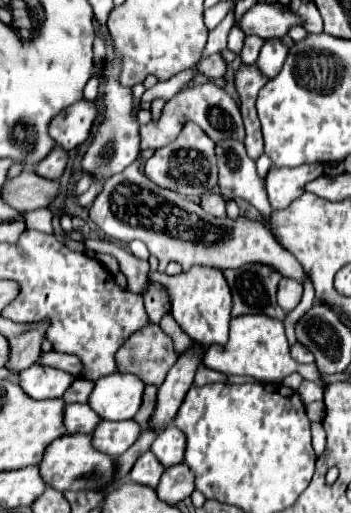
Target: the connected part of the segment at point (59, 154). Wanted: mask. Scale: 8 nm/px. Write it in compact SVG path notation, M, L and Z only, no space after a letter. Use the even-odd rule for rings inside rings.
M55 148L39 166L35 166L35 172L49 180L59 180L65 172L65 166L69 162L69 154L63 148Z

